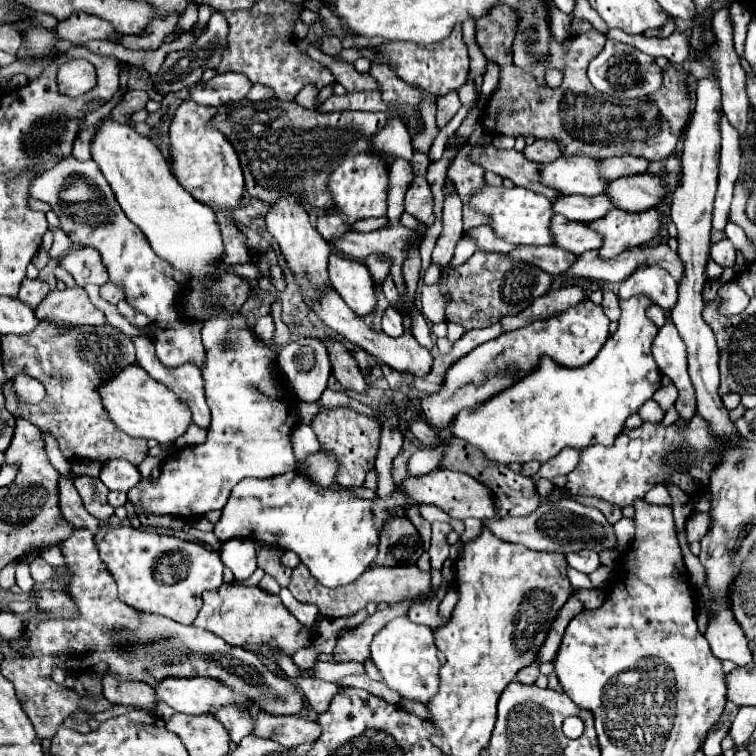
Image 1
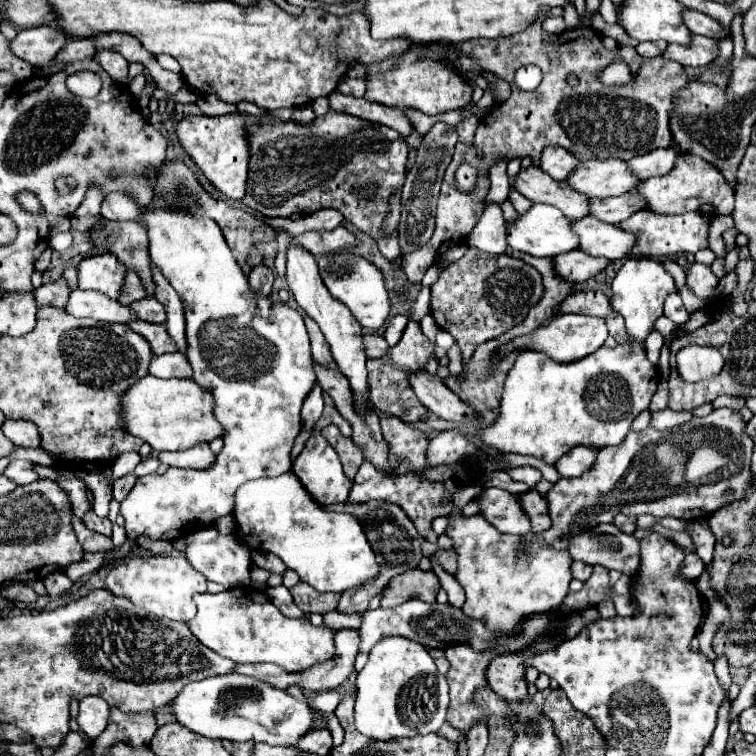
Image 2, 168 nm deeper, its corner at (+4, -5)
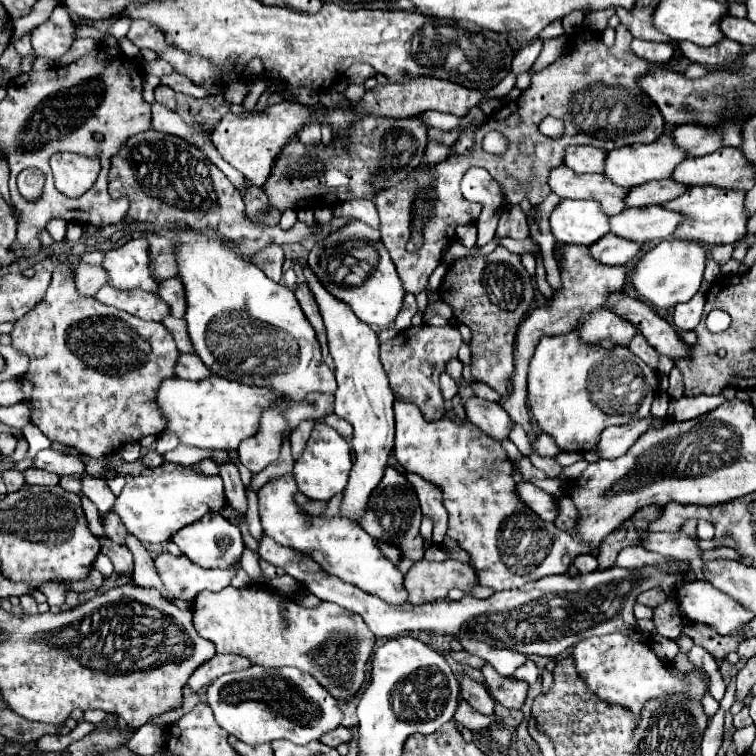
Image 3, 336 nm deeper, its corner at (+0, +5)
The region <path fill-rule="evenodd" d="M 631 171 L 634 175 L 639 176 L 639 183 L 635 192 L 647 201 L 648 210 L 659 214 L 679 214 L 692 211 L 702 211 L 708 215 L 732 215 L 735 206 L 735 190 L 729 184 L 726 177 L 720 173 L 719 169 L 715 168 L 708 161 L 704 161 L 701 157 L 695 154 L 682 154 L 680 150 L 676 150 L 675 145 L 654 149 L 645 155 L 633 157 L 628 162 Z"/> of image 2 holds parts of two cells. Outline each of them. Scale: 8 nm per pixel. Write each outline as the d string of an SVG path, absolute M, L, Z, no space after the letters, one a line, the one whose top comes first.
M675 145L654 149L645 155L633 157L628 162L628 166L634 171L634 175L646 181L650 177L665 175L672 171L678 163L680 154L680 150L676 150Z
M680 154L676 167L665 175L641 181L635 192L647 201L648 210L659 214L702 211L708 215L732 215L735 190L726 177L708 161L695 154Z

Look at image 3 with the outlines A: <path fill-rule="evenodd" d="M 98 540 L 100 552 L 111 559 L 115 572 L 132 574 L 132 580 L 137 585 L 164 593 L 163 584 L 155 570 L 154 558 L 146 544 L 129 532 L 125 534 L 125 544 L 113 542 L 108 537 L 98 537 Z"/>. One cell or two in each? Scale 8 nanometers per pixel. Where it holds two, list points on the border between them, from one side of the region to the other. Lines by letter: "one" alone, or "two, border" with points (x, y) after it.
A: two, border (125, 544), (133, 559), (132, 573)

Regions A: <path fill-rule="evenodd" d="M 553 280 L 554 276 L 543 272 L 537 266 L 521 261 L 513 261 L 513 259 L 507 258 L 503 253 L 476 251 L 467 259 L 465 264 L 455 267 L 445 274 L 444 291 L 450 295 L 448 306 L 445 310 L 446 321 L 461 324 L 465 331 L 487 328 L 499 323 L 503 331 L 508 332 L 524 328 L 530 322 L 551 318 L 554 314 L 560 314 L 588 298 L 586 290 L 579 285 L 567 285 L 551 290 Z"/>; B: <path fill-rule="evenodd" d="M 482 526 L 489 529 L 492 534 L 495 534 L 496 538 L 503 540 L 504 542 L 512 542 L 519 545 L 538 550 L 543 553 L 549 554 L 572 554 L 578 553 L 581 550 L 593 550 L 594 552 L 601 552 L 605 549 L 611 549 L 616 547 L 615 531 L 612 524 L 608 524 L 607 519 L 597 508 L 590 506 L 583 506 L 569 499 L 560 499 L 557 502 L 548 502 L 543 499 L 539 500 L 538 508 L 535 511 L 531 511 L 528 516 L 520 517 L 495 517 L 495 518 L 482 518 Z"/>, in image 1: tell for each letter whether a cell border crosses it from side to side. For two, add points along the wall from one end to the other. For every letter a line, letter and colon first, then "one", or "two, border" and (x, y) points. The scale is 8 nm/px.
A: two, border (550, 290), (536, 297), (525, 308), (516, 313), (503, 315), (498, 322)
B: one

